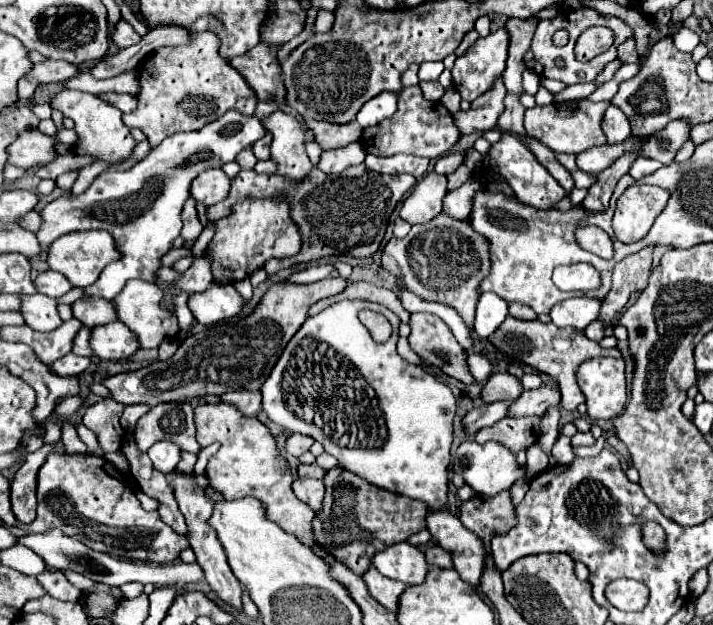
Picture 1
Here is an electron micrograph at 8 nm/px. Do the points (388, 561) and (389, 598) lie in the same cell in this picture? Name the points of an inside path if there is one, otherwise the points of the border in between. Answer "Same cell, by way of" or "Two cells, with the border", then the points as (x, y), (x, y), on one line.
Two cells, with the border (372, 566), (375, 566), (375, 569), (381, 575), (405, 583), (408, 586)

